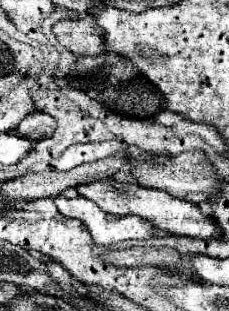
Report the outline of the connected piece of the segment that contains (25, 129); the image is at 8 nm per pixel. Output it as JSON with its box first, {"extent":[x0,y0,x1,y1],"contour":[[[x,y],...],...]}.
{"extent":[17,113,57,141],"contour":[[[29,113],[17,127],[17,135],[29,139],[29,141],[39,141],[45,137],[51,137],[55,131],[57,123],[51,115],[47,113]]]}

